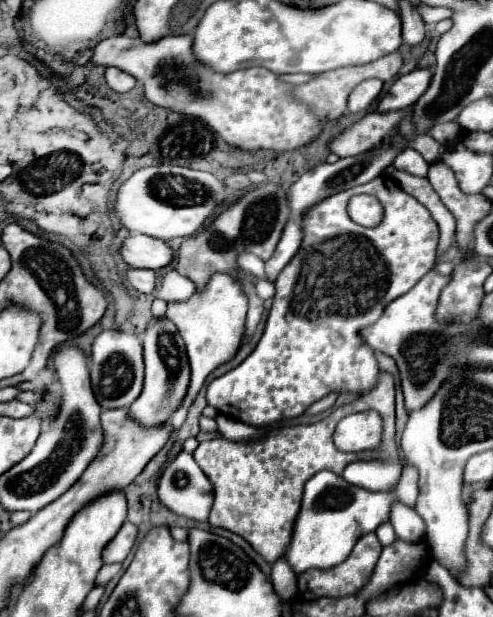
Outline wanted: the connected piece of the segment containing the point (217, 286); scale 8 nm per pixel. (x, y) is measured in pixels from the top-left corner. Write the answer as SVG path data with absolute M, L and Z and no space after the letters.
M220 273L210 279L206 291L194 293L188 301L168 305L166 317L170 321L174 321L174 325L178 327L178 331L180 331L184 343L186 343L186 353L188 353L190 367L192 367L192 379L190 379L190 389L186 393L186 399L182 401L180 409L170 419L170 425L172 425L174 431L178 431L182 427L182 423L186 421L188 407L192 405L192 401L194 401L196 393L200 391L200 387L204 385L204 379L218 365L230 361L236 355L236 351L240 347L240 341L244 337L246 311L248 311L248 299L242 293L240 285L232 277L220 275Z

